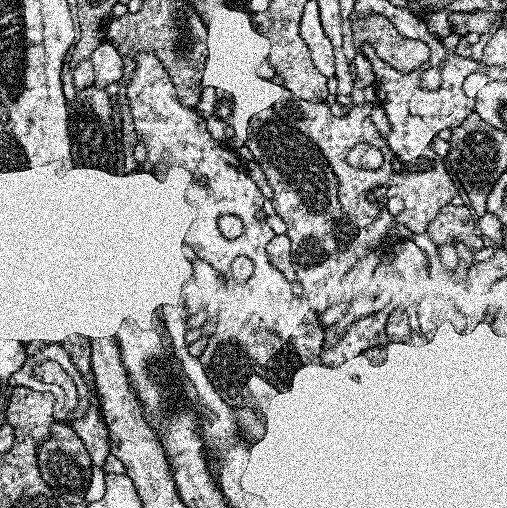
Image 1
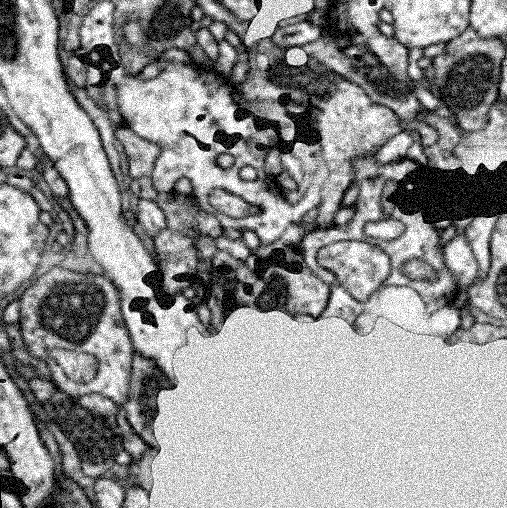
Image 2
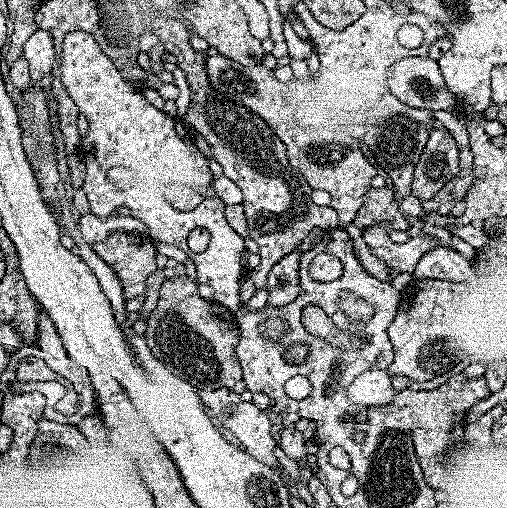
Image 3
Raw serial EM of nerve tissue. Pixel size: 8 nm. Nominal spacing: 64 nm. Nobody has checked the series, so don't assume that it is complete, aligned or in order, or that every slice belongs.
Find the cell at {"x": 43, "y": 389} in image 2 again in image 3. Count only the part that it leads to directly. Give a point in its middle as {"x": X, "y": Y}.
{"x": 3, "y": 436}

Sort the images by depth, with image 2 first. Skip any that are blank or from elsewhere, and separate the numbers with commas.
2, 3, 1

